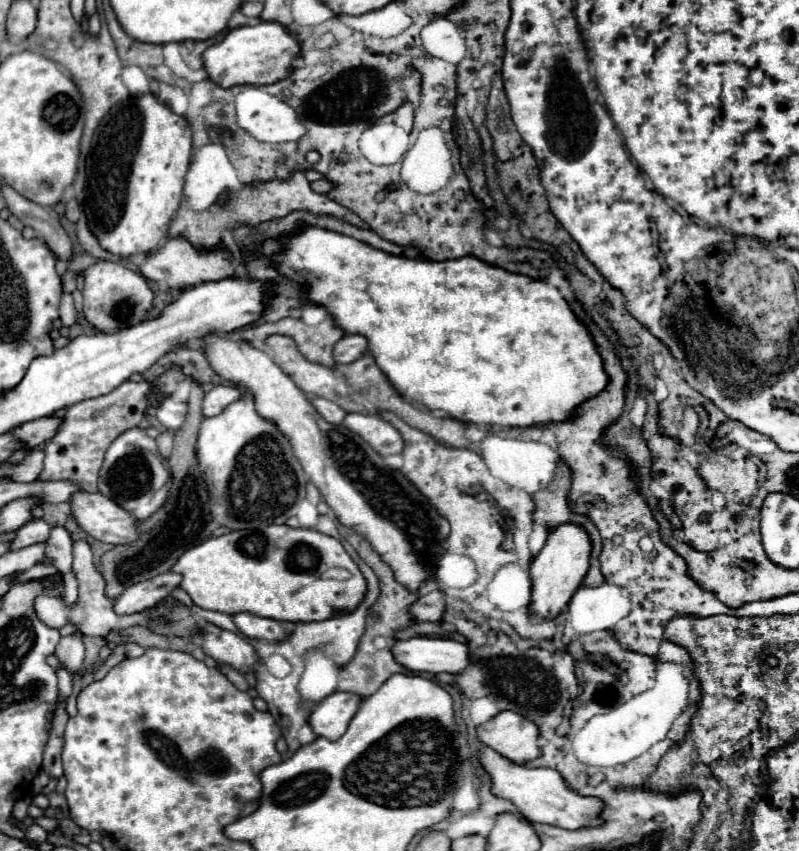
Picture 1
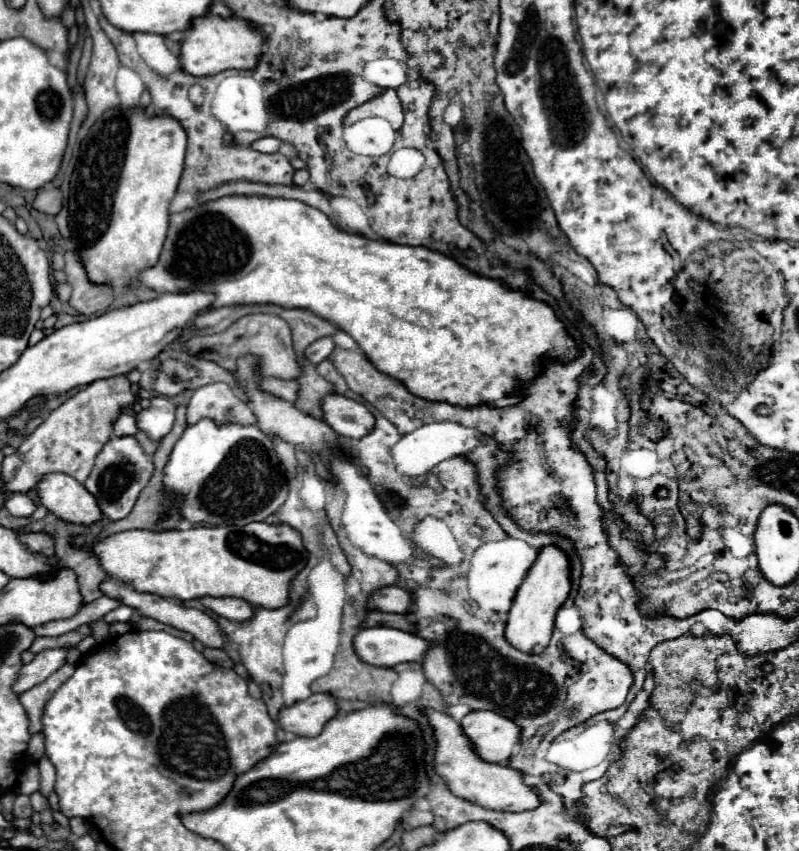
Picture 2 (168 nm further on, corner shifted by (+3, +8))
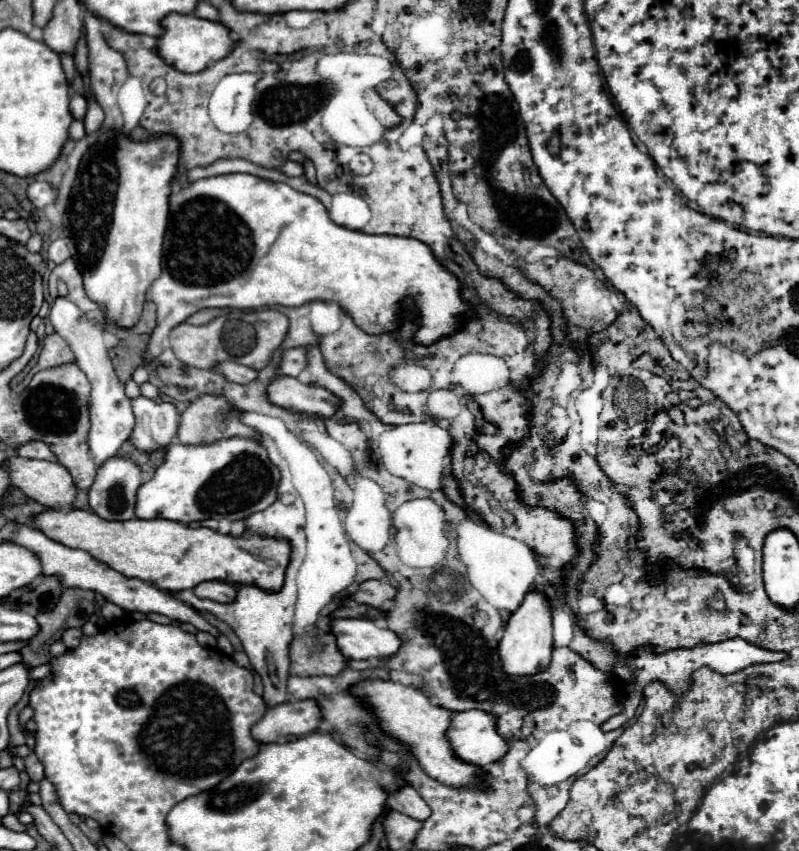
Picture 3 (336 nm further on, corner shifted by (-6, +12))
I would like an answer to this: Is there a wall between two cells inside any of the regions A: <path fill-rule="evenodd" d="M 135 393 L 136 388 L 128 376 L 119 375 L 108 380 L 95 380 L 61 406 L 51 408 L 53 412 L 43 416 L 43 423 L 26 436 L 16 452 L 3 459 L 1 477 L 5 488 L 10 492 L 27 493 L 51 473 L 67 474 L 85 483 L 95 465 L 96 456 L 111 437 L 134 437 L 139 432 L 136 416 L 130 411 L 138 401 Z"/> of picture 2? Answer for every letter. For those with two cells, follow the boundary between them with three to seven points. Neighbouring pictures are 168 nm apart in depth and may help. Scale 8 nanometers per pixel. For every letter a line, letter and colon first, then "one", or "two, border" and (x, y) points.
A: two, border (129, 411), (126, 409), (114, 421), (112, 428), (114, 436)

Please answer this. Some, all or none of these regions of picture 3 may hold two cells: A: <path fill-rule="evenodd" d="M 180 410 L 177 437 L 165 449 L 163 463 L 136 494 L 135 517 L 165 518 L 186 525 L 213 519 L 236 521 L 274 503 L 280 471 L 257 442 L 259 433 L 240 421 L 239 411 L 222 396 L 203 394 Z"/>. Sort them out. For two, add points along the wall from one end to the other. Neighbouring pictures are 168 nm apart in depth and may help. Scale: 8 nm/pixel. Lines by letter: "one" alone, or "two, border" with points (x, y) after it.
A: two, border (255, 438), (233, 436), (202, 444), (186, 444), (176, 441)

